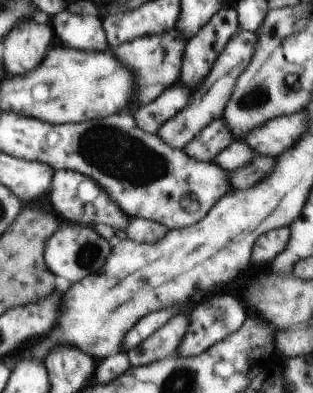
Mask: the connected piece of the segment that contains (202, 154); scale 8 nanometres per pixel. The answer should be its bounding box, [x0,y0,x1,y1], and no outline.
[184,119,233,162]

